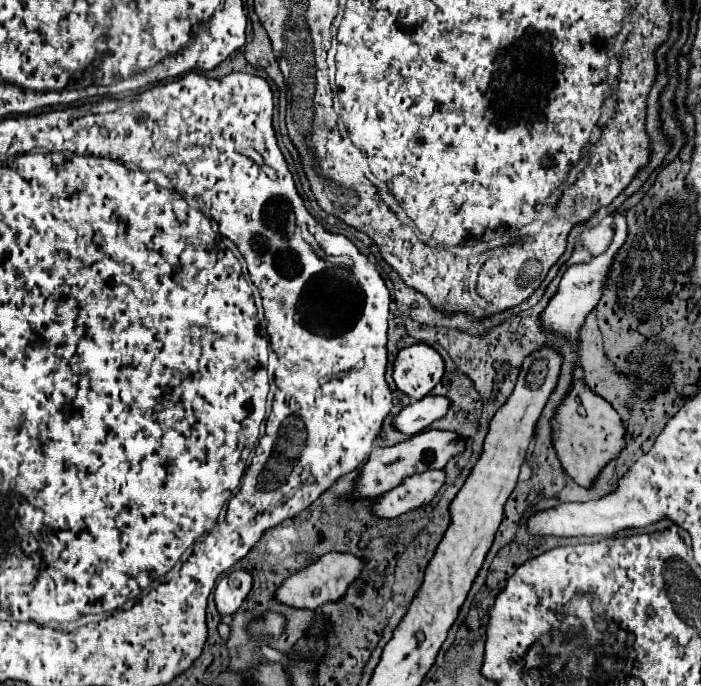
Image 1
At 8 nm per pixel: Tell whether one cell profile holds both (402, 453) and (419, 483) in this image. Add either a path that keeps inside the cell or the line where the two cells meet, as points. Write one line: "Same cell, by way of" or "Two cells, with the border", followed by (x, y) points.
Two cells, with the border (377, 498), (379, 495), (393, 490), (406, 478), (411, 478), (414, 474), (423, 474), (430, 470), (444, 470)

